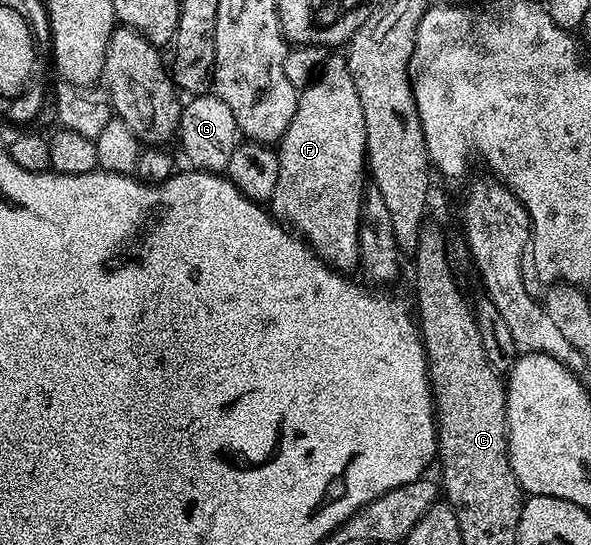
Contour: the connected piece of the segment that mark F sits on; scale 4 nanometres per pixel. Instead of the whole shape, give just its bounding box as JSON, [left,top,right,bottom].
[271,54,367,271]

